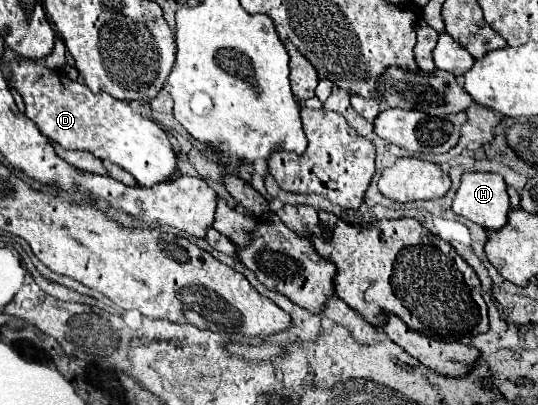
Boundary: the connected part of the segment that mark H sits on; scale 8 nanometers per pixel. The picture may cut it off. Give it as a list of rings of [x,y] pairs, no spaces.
[[[494,172],[462,174],[452,210],[486,230],[502,228],[508,222],[510,210],[504,178]]]

